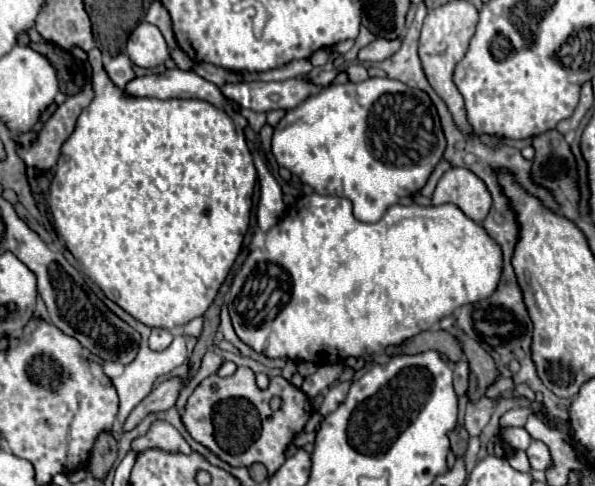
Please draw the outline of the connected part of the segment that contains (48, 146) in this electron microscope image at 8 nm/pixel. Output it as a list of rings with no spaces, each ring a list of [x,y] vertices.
[[[85,85],[83,91],[79,91],[73,97],[67,97],[67,101],[57,107],[55,115],[45,123],[45,127],[39,131],[37,141],[29,149],[17,145],[17,153],[25,161],[25,165],[43,171],[55,167],[61,145],[73,133],[79,113],[91,103],[91,99],[93,99],[91,85]]]

